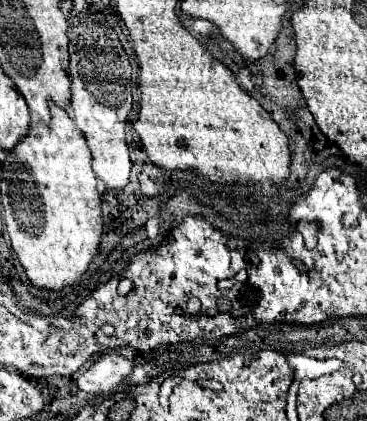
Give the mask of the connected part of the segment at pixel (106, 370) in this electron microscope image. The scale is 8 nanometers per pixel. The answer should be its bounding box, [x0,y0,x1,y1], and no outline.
[77,352,133,397]

